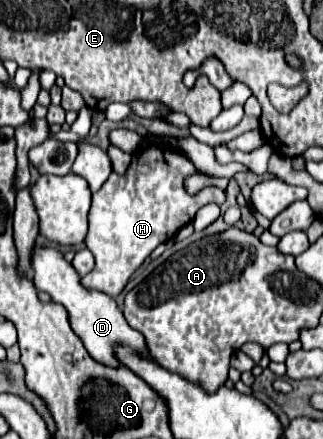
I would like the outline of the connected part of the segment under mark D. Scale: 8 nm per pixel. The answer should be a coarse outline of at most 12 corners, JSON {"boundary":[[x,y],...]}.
{"boundary":[[34,249],[34,285],[66,307],[88,353],[124,367],[126,345],[150,359],[106,293],[88,291],[56,249]]}

